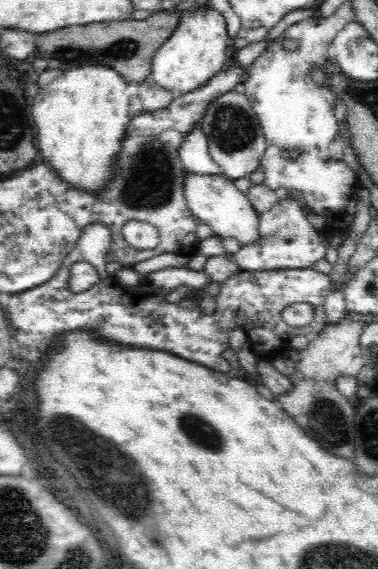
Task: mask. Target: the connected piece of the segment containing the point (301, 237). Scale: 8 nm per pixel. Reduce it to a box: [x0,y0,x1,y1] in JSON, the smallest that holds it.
[233,193,327,271]

